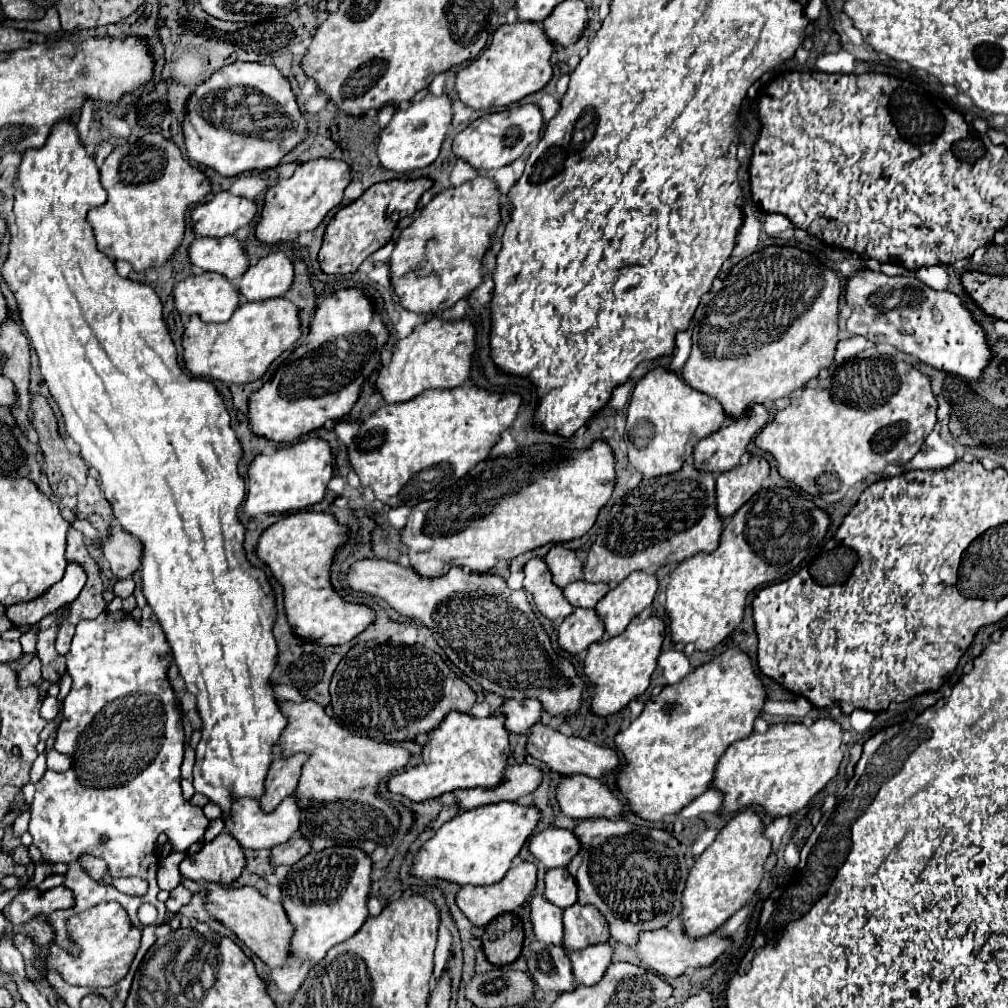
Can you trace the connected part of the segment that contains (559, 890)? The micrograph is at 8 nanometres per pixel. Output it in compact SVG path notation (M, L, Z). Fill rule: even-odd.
M548 869L544 883L546 883L544 897L550 903L566 909L566 907L572 907L578 901L576 881L566 869Z

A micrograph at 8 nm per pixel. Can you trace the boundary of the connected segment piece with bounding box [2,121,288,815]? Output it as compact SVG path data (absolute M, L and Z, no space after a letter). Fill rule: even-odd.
M62 121L56 125L46 141L44 147L40 149L28 149L24 151L20 169L18 169L18 179L16 179L16 195L14 195L14 215L16 215L16 233L12 235L10 243L10 253L8 259L2 267L2 275L6 283L10 285L18 309L20 309L20 321L32 341L32 347L36 349L40 357L40 371L46 379L46 385L56 399L64 421L66 421L66 433L80 445L80 455L84 461L88 461L94 469L100 473L100 481L104 487L104 495L112 505L114 517L120 521L122 529L132 533L144 543L144 559L142 559L142 591L152 607L152 613L156 615L166 641L172 647L172 657L174 657L174 667L178 669L178 675L182 677L186 691L196 697L196 709L202 719L202 739L196 747L196 763L194 763L194 789L202 795L206 795L210 801L218 803L224 815L228 815L228 809L232 807L232 801L240 797L252 797L260 799L264 795L264 779L272 763L272 751L278 745L284 727L288 725L288 719L280 711L276 693L274 693L274 683L270 679L274 667L276 667L276 657L278 657L278 647L276 639L272 633L274 621L276 621L276 595L272 585L268 583L268 577L262 569L254 567L244 551L244 525L238 519L238 507L244 501L244 477L238 471L238 463L242 459L242 447L236 439L234 429L230 427L230 415L226 411L226 405L214 385L210 381L202 379L192 379L180 369L176 361L176 347L172 343L172 337L166 329L164 317L162 317L162 303L158 295L154 293L152 287L124 279L118 275L114 263L96 249L94 235L90 225L86 223L86 213L90 209L102 207L106 201L106 191L100 185L100 173L94 165L94 159L86 153L84 145L78 139L76 125L70 121Z

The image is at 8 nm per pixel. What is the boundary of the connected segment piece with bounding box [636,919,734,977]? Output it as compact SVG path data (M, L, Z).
M672 919L664 929L658 931L644 931L640 933L640 941L636 947L638 957L648 963L654 971L658 971L660 975L668 975L668 977L678 977L684 975L686 969L698 969L698 967L708 967L712 965L720 955L724 955L730 947L734 945L732 937L720 937L716 931L706 935L706 937L698 937L692 939L686 935L682 921L680 919Z

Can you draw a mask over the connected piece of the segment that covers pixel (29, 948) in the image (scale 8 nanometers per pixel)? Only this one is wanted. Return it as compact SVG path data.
M104 901L92 909L80 912L68 919L68 935L80 947L80 957L72 959L64 949L60 949L56 943L48 945L48 955L46 955L46 965L38 969L34 963L36 959L42 957L38 943L24 935L24 933L14 933L12 941L16 943L16 949L22 953L24 963L26 963L26 977L32 983L40 983L46 979L48 971L58 971L62 979L70 985L82 985L82 987L106 987L114 985L128 973L130 963L138 951L140 945L140 931L130 923L128 915L116 901Z

